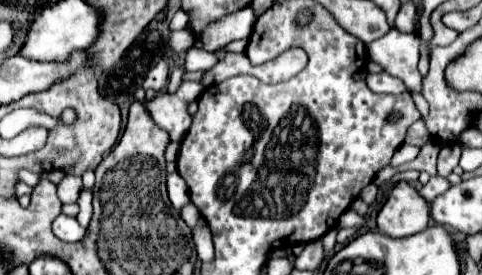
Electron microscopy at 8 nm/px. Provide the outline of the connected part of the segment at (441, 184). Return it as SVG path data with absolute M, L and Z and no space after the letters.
M433 176L425 186L421 186L419 196L425 198L427 202L431 202L435 196L443 194L443 190L447 190L447 188L449 188L449 182L447 182L445 178L441 178L441 176Z

